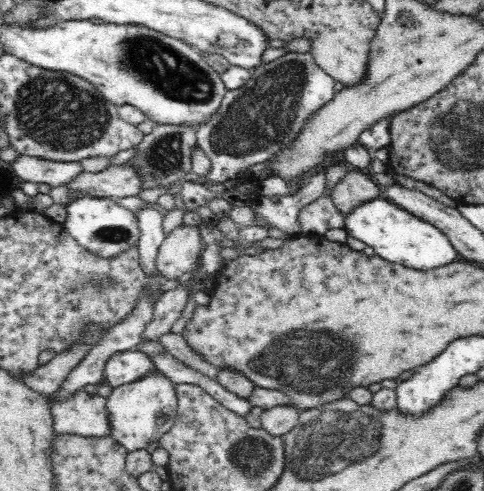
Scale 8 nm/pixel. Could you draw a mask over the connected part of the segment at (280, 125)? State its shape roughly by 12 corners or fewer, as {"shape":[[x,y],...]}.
{"shape":[[311,52],[289,53],[228,90],[197,129],[234,180],[277,157],[335,99]]}

